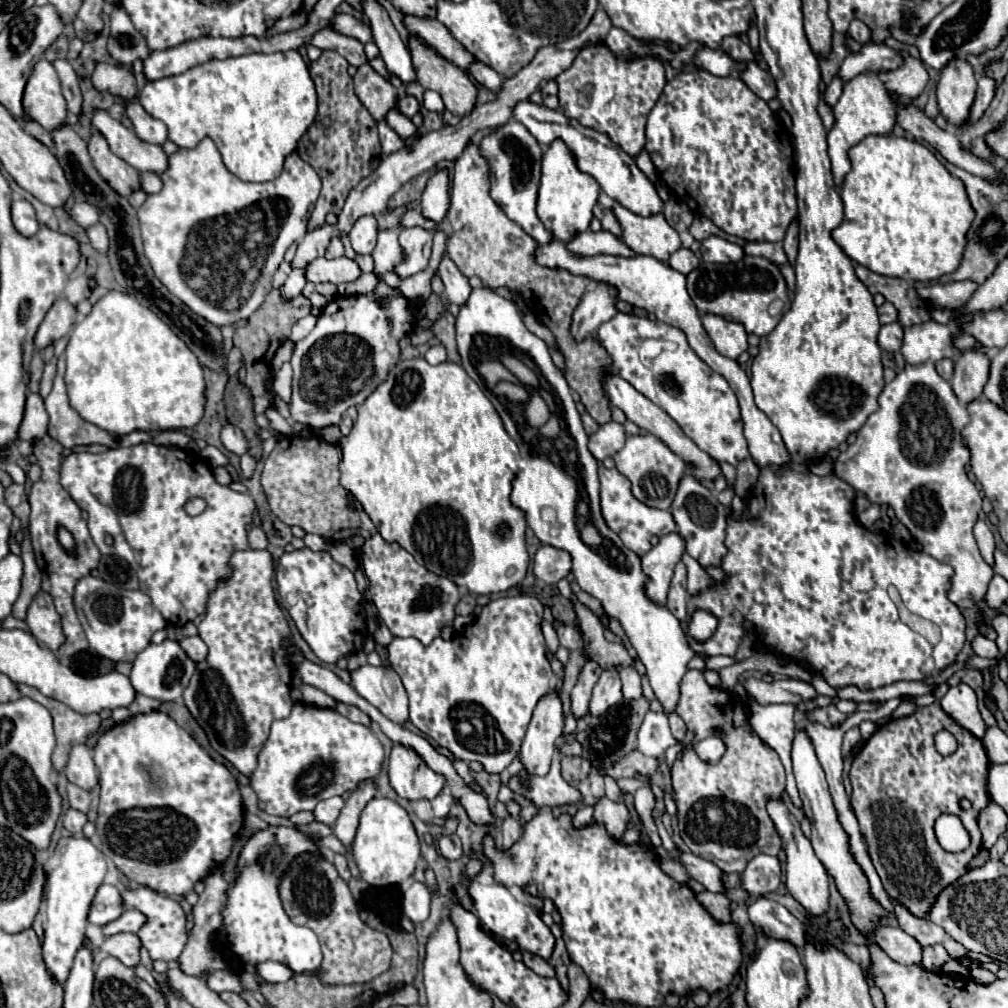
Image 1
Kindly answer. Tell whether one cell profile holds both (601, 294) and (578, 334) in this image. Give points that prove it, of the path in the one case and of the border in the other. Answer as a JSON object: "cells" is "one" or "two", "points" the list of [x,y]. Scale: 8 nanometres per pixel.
{"cells":"one","points":[[595,320]]}

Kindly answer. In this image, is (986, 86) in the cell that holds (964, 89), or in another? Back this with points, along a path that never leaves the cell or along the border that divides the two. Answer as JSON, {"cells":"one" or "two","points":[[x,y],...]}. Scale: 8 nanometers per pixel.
{"cells":"two","points":[[963,127],[964,123],[969,119],[969,110],[971,110],[975,99],[975,94],[977,91],[977,76]]}

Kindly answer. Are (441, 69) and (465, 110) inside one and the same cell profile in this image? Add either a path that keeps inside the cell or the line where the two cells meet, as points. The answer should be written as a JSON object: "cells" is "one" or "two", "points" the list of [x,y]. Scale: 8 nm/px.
{"cells":"one","points":[[445,79]]}

